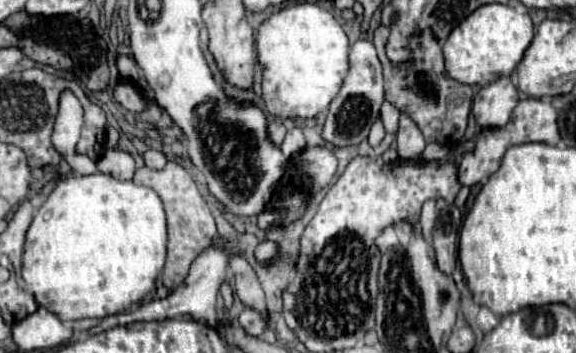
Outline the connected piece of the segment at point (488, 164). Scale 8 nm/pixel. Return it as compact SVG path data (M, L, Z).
M524 99L514 107L512 119L508 121L508 125L504 125L500 129L480 131L474 151L464 153L462 159L460 159L460 165L458 165L460 183L472 187L472 185L480 183L484 177L490 177L500 167L506 149L512 147L512 145L526 143L526 141L542 141L542 143L548 143L548 145L558 145L560 143L558 113L548 99Z

